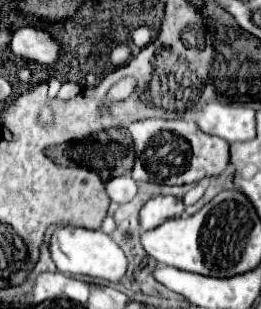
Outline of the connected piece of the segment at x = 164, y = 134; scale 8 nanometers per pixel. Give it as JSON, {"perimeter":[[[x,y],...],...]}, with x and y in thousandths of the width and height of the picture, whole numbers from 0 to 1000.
{"perimeter":[[[556,385],[502,398],[479,424],[517,469],[517,534],[494,560],[517,586],[716,599],[839,566],[877,534],[877,463],[847,443],[778,430],[739,392]]]}

